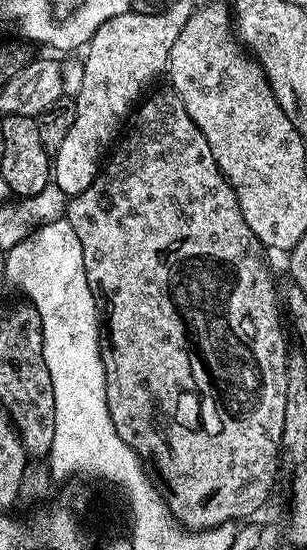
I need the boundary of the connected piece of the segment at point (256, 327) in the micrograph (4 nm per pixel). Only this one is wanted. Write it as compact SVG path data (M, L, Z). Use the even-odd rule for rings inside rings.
M167 90L167 92L153 92L154 91L151 91L149 95L141 101L140 107L133 113L132 124L134 120L134 129L132 129L130 133L127 131L125 133L125 136L127 135L126 141L124 141L122 145L119 143L117 147L113 149L113 152L115 151L114 157L112 157L112 152L109 159L105 161L104 167L99 171L97 178L92 182L92 186L88 186L88 190L84 190L79 196L69 197L65 208L64 219L72 226L72 230L76 230L76 238L80 238L80 250L84 250L84 270L88 274L90 289L94 291L94 299L97 300L100 309L100 354L102 355L102 361L104 362L104 374L106 375L106 405L108 406L108 414L112 414L112 426L116 426L116 434L120 434L120 438L124 438L124 442L128 442L128 446L132 446L132 450L136 450L143 461L151 462L150 460L154 460L155 466L158 467L158 472L156 471L157 479L164 485L166 505L169 506L170 513L172 513L174 519L177 520L183 528L191 532L203 532L204 530L215 528L221 524L245 521L247 518L253 517L250 516L253 512L255 512L255 514L261 513L263 509L267 507L266 499L269 498L270 491L273 490L274 483L278 480L278 456L280 460L282 435L284 434L286 362L288 359L288 351L286 352L286 336L282 333L283 313L280 311L280 292L277 292L277 290L274 289L274 280L270 277L269 266L266 265L265 254L267 255L267 253L264 251L263 244L256 238L256 234L252 234L248 222L244 222L244 214L240 214L240 202L236 198L232 186L227 182L226 177L223 176L222 172L219 170L216 158L212 158L212 150L208 146L208 138L204 138L204 134L196 126L196 122L192 122L188 110L184 110L184 102L178 97L177 92L173 90Z

